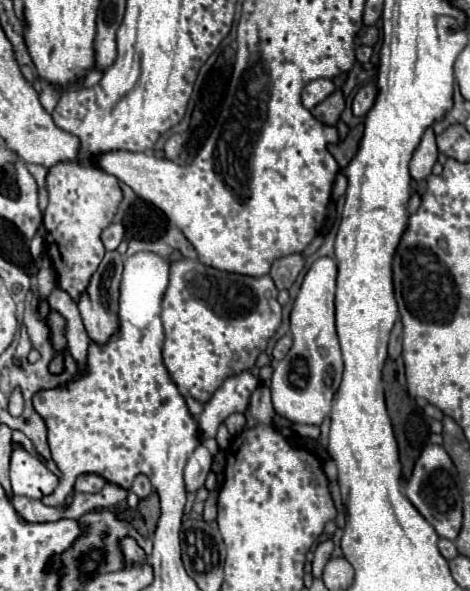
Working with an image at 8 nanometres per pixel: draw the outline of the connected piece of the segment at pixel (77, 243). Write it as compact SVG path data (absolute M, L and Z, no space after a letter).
M58 163L48 173L48 209L44 215L48 253L60 287L68 291L74 301L78 301L90 275L104 257L106 249L100 241L100 233L112 223L120 201L122 191L118 179L96 167Z

